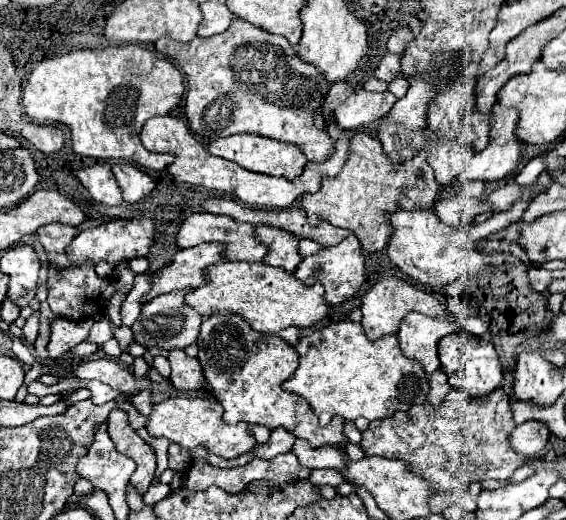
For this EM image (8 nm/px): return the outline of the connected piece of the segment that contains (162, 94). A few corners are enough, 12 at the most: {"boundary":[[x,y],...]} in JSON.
{"boundary":[[142,44],[40,62],[22,102],[80,156],[164,170],[140,130],[184,94]]}

